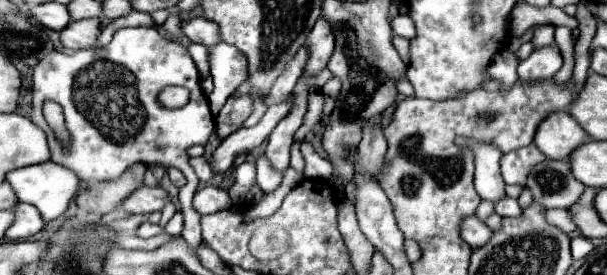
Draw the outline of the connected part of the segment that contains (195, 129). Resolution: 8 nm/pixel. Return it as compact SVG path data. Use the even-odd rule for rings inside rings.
M123 27L123 29L115 31L111 43L105 49L105 55L57 55L57 53L51 53L49 57L41 59L39 65L33 71L33 103L31 105L33 105L31 121L47 133L47 141L49 141L49 149L51 149L51 161L65 165L67 169L73 169L73 173L77 173L77 177L85 185L97 183L97 181L117 179L133 163L145 163L145 165L161 163L161 165L177 167L179 171L183 171L185 177L187 177L187 184L179 189L178 194L179 209L185 217L185 229L183 229L181 237L197 253L197 247L203 241L201 225L199 225L201 215L191 207L191 199L193 199L193 193L199 185L199 179L187 163L189 161L187 149L191 145L205 145L209 135L215 129L215 123L213 123L213 115L209 111L207 97L203 95L203 89L199 87L199 71L197 71L197 67L195 67L195 63L193 63L193 59L187 53L185 47L165 41L157 33L155 27ZM93 59L123 65L123 67L91 67ZM167 85L187 87L191 91L189 103L181 109L163 109L157 103L157 93ZM47 99L57 101L63 107L65 125L67 125L67 129L73 137L69 153L63 153L61 145L53 137L53 131L49 129L49 125L43 119L41 105Z

